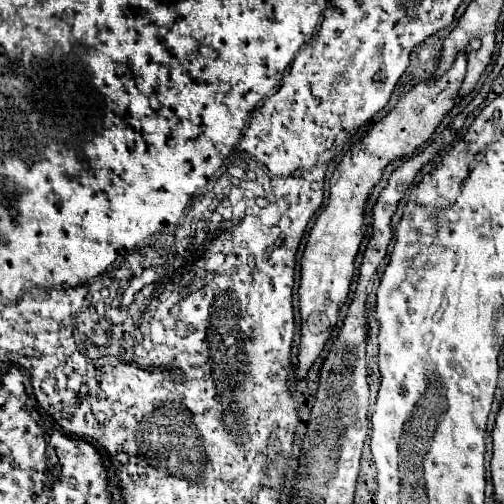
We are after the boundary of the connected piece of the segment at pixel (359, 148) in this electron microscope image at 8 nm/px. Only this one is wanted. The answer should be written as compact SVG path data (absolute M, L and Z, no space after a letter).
M461 52L455 58L451 70L443 72L439 78L427 78L415 84L383 120L375 122L369 128L363 140L351 146L351 150L343 156L337 170L333 172L329 180L327 206L315 220L301 258L301 280L299 280L301 346L299 346L299 368L297 368L299 378L305 378L307 370L321 354L325 342L331 338L331 332L339 318L339 308L347 300L355 270L355 256L367 230L363 218L367 196L371 194L373 186L379 182L385 166L391 160L411 154L435 132L441 118L455 104L455 98L459 96L459 90L465 80L465 72L467 72L467 54Z

